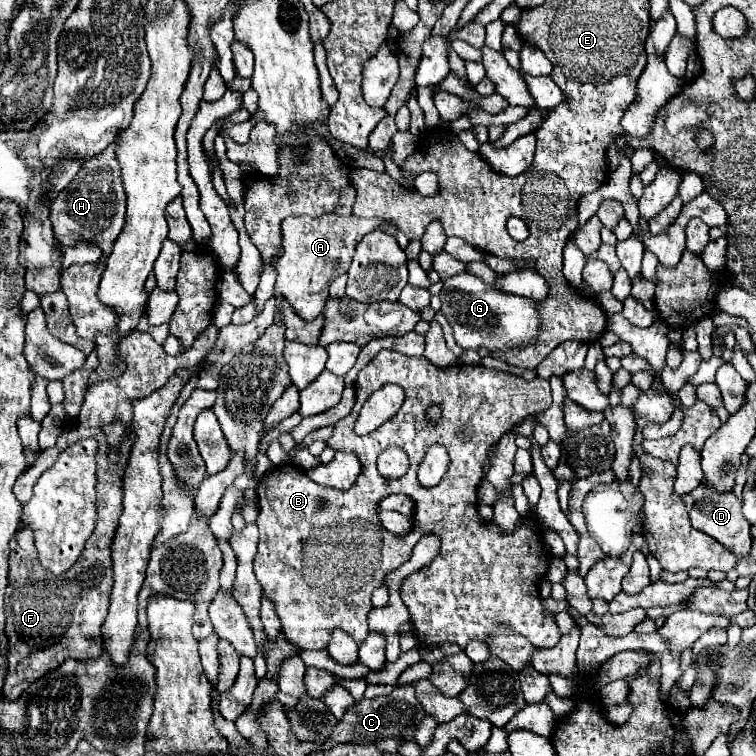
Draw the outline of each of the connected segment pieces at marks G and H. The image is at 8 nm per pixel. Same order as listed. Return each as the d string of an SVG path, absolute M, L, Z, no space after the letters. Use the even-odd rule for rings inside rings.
M460 273L450 279L444 279L440 301L442 301L440 313L452 325L454 339L462 349L486 347L494 353L510 349L512 345L526 347L534 341L534 337L538 337L540 321L538 321L536 301L518 295L500 293L470 273Z
M116 143L110 145L102 155L88 159L78 175L70 181L70 185L58 193L58 197L50 203L52 205L52 225L54 235L64 247L72 247L76 243L88 243L96 245L102 251L100 263L110 255L110 249L116 241L116 237L122 231L124 225L124 213L126 213L126 193L122 187L120 177L120 165L114 157Z

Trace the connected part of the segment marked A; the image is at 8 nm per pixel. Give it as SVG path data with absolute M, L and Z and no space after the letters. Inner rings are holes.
M324 215L320 219L312 217L288 217L282 221L282 233L284 233L284 253L274 263L276 269L276 285L274 285L274 297L276 297L276 317L274 323L282 323L282 301L288 301L288 305L294 309L294 313L306 321L312 321L318 317L328 301L328 287L330 281L342 273L348 271L348 265L352 261L356 245L362 241L362 237L370 231L374 231L382 221L374 219L360 219L360 217L338 217L338 215Z

